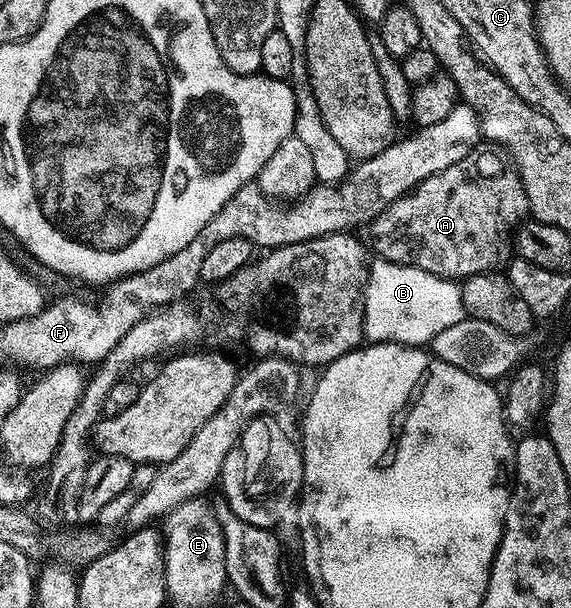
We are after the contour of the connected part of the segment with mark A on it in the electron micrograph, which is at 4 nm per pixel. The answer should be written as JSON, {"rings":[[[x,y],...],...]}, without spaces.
{"rings":[[[480,146],[474,148],[469,154],[465,154],[465,158],[461,158],[461,162],[457,162],[453,166],[449,166],[449,170],[441,170],[437,174],[433,174],[429,178],[425,178],[420,184],[413,189],[413,191],[394,200],[392,204],[383,211],[382,214],[370,221],[369,229],[371,228],[371,244],[370,247],[376,248],[378,255],[382,259],[388,260],[391,263],[415,265],[421,271],[428,271],[429,274],[442,276],[451,281],[462,282],[467,277],[473,274],[481,274],[482,272],[494,272],[500,267],[499,259],[503,256],[503,251],[508,250],[509,240],[503,237],[503,231],[506,230],[510,224],[512,226],[518,225],[520,221],[528,215],[529,209],[527,205],[527,198],[525,186],[522,184],[522,179],[519,177],[519,172],[512,163],[511,157],[506,151],[500,150],[495,146]]]}

